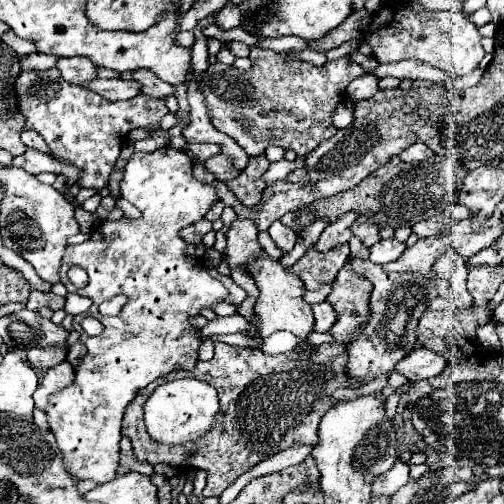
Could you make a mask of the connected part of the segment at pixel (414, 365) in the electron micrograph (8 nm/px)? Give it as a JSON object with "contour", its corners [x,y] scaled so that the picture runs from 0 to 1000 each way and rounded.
{"contour":[[[823,690],[796,718],[788,718],[784,730],[812,754],[835,754],[835,750],[859,750],[875,742],[883,722],[887,714],[871,698],[847,690]]]}

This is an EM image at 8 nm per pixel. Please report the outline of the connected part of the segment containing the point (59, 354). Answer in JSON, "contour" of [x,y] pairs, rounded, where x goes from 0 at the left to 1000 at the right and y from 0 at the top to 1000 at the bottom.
{"contour":[[[105,683],[89,690],[73,687],[73,690],[54,694],[54,714],[73,734],[97,734],[113,726],[117,718],[125,718],[129,710],[133,710],[133,690],[125,683]]]}

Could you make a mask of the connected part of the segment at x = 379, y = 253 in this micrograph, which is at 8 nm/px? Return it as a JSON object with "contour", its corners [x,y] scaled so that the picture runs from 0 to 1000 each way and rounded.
{"contour":[[[784,472],[752,476],[748,484],[740,484],[732,516],[740,516],[740,524],[768,524],[768,520],[788,516],[800,504],[800,496],[804,496],[804,484],[788,480]]]}

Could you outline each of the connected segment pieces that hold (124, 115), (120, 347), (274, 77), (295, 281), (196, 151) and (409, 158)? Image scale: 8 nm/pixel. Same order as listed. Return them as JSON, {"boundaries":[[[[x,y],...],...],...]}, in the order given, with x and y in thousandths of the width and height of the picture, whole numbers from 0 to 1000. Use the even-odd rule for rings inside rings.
{"boundaries":[[[[109,135],[73,143],[73,147],[46,139],[42,151],[34,155],[34,190],[38,190],[38,214],[54,234],[50,254],[65,254],[85,270],[85,278],[93,282],[93,290],[101,298],[101,310],[113,321],[137,321],[161,337],[161,345],[153,353],[153,365],[161,373],[192,373],[192,377],[212,369],[216,341],[224,337],[228,317],[240,306],[240,290],[244,290],[252,266],[264,254],[276,254],[276,250],[288,254],[288,250],[312,246],[335,222],[323,198],[288,190],[288,187],[276,187],[260,198],[240,198],[240,202],[208,198],[185,183],[169,183],[169,175],[153,175],[149,167],[129,163]]],[[[327,290],[327,294],[315,294],[315,298],[308,298],[308,302],[292,302],[292,306],[284,306],[284,302],[268,302],[264,310],[260,310],[260,317],[252,321],[252,329],[248,329],[248,341],[244,341],[244,357],[240,357],[240,389],[244,393],[252,393],[260,405],[268,405],[268,413],[280,421],[280,433],[272,433],[272,437],[232,437],[232,440],[200,440],[188,456],[185,456],[185,464],[177,468],[177,476],[169,476],[165,484],[149,484],[149,488],[133,488],[133,496],[129,496],[129,508],[125,508],[125,524],[121,524],[121,536],[117,536],[117,556],[129,563],[129,571],[137,581],[157,583],[157,587],[173,587],[173,591],[181,591],[185,595],[185,607],[177,611],[177,619],[169,619],[165,623],[157,623],[147,629],[145,635],[145,653],[159,661],[159,679],[161,683],[169,683],[173,687],[173,706],[165,706],[165,714],[161,714],[161,722],[153,726],[153,734],[149,734],[149,754],[145,754],[145,762],[141,766],[133,766],[133,770],[125,770],[121,778],[109,778],[109,782],[101,782],[97,786],[97,802],[93,802],[93,813],[89,813],[89,821],[93,821],[93,833],[97,833],[97,849],[101,849],[101,857],[109,861],[109,869],[113,869],[113,885],[117,885],[117,893],[125,897],[125,913],[129,913],[129,925],[145,937],[145,944],[153,944],[153,948],[161,948],[161,952],[169,952],[169,948],[177,948],[177,952],[188,952],[188,956],[196,956],[196,960],[204,960],[204,956],[216,956],[216,952],[224,952],[228,948],[228,933],[232,933],[232,921],[236,921],[236,873],[240,873],[240,829],[244,829],[244,817],[248,817],[248,810],[252,810],[252,802],[272,786],[272,778],[276,774],[284,774],[292,762],[300,762],[308,750],[315,750],[315,746],[327,746],[331,738],[339,738],[339,734],[347,734],[347,730],[363,730],[363,734],[383,734],[387,730],[387,722],[391,722],[391,690],[395,690],[395,659],[391,659],[391,651],[375,639],[383,627],[395,627],[399,623],[399,615],[403,611],[423,611],[427,603],[435,603],[435,599],[450,599],[450,587],[454,587],[454,575],[431,556],[431,552],[423,552],[423,548],[415,548],[415,540],[411,540],[411,532],[403,528],[403,520],[399,516],[391,516],[391,512],[383,512],[383,508],[375,508],[375,500],[371,500],[371,480],[359,472],[359,456],[367,452],[367,448],[379,448],[379,444],[387,444],[391,437],[399,437],[403,429],[407,429],[407,421],[419,413],[419,405],[431,397],[431,381],[427,381],[427,373],[423,369],[415,369],[415,365],[403,365],[403,361],[395,361],[391,353],[383,353],[383,325],[379,325],[379,313],[363,302],[363,298],[347,298],[347,294],[335,294],[335,290]],[[137,528],[161,528],[161,532],[169,532],[173,536],[173,544],[177,544],[177,563],[169,567],[169,571],[149,571],[141,560],[137,560],[137,552],[133,552],[133,536],[137,536]],[[236,583],[244,583],[244,587],[252,587],[252,603],[248,603],[248,611],[232,623],[232,627],[200,627],[196,623],[196,603],[204,599],[204,595],[216,595],[216,591],[224,591],[224,587],[236,587]],[[175,627],[183,627],[185,631],[192,631],[204,647],[208,647],[208,655],[196,663],[196,667],[173,667],[173,663],[161,651],[161,637]]],[[[502,95],[494,119],[502,127],[498,143],[470,143],[462,131],[431,123],[415,127],[391,155],[419,246],[470,278],[494,310],[522,306],[534,286],[585,298],[597,310],[665,270],[669,254],[657,242],[657,222],[685,194],[688,167],[724,147],[724,139],[692,115],[649,119],[641,131],[621,131],[565,103]],[[474,238],[494,242],[494,254],[478,258]]],[[[518,496],[510,512],[494,516],[490,536],[498,540],[498,548],[506,552],[518,575],[514,595],[506,603],[510,651],[518,667],[534,667],[550,655],[569,655],[589,671],[605,675],[605,667],[613,667],[613,659],[621,655],[621,623],[617,623],[617,607],[601,595],[605,567],[597,563],[597,556],[585,544],[577,544],[569,532],[562,532],[554,516],[542,516],[526,496]]],[[[371,286],[363,298],[371,298],[371,306],[383,310],[383,325],[403,325],[415,310],[435,306],[438,290],[431,290],[431,286]]],[[[835,282],[804,294],[804,298],[792,306],[792,313],[796,313],[800,321],[839,321],[839,317],[847,317],[851,310],[859,310],[859,302],[855,302],[843,286],[835,286]]]]}

